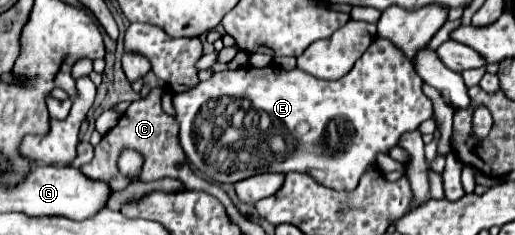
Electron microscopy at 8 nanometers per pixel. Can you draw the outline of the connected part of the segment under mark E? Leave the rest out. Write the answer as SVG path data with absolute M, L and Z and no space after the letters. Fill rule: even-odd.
M376 39L372 43L372 47L366 51L366 55L362 55L358 59L358 63L354 63L354 67L338 81L322 81L314 75L308 75L300 69L292 69L292 71L286 71L282 67L276 67L276 65L268 65L264 69L256 69L256 67L242 67L242 69L236 69L236 71L220 71L216 73L212 79L196 85L194 89L190 91L182 91L182 93L174 93L172 97L172 105L174 105L174 119L178 121L180 125L180 131L178 131L178 141L180 141L180 147L184 149L186 157L190 159L190 163L202 173L206 175L208 179L212 179L214 183L236 183L236 181L242 181L246 177L252 177L252 175L258 175L258 173L290 173L290 171L298 171L298 173L310 173L320 185L324 187L330 187L334 191L354 191L354 187L358 185L358 179L368 171L368 169L380 169L378 167L378 153L390 153L392 147L398 145L398 139L408 133L408 131L414 131L420 127L422 121L430 119L434 109L432 109L432 101L422 93L422 79L420 75L414 71L414 65L386 39ZM234 119L242 119L242 125L234 125ZM326 129L328 129L328 149L324 149L322 141L326 139Z

